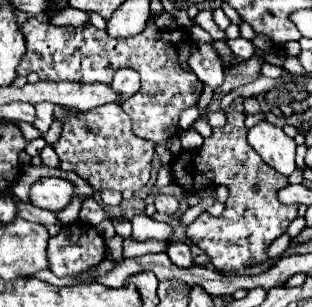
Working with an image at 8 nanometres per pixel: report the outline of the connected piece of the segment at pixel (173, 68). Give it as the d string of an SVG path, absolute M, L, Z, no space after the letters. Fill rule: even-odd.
M154 16L150 18L150 24L140 34L130 36L130 38L112 38L112 36L106 34L106 30L98 30L94 26L86 26L86 28L54 26L50 22L42 22L38 18L28 18L20 26L20 32L26 40L26 54L22 56L22 60L18 64L18 76L28 76L30 72L36 72L42 80L52 80L52 82L56 82L56 80L78 80L78 82L84 82L84 84L99 82L110 85L114 72L118 68L134 68L142 76L142 90L138 94L134 94L124 104L124 112L132 118L134 134L140 136L140 138L152 140L156 144L172 138L168 128L178 124L180 112L194 106L200 92L202 92L202 82L196 78L196 74L188 66L188 56L190 56L192 42L188 38L176 38L176 32L158 30L154 26Z

